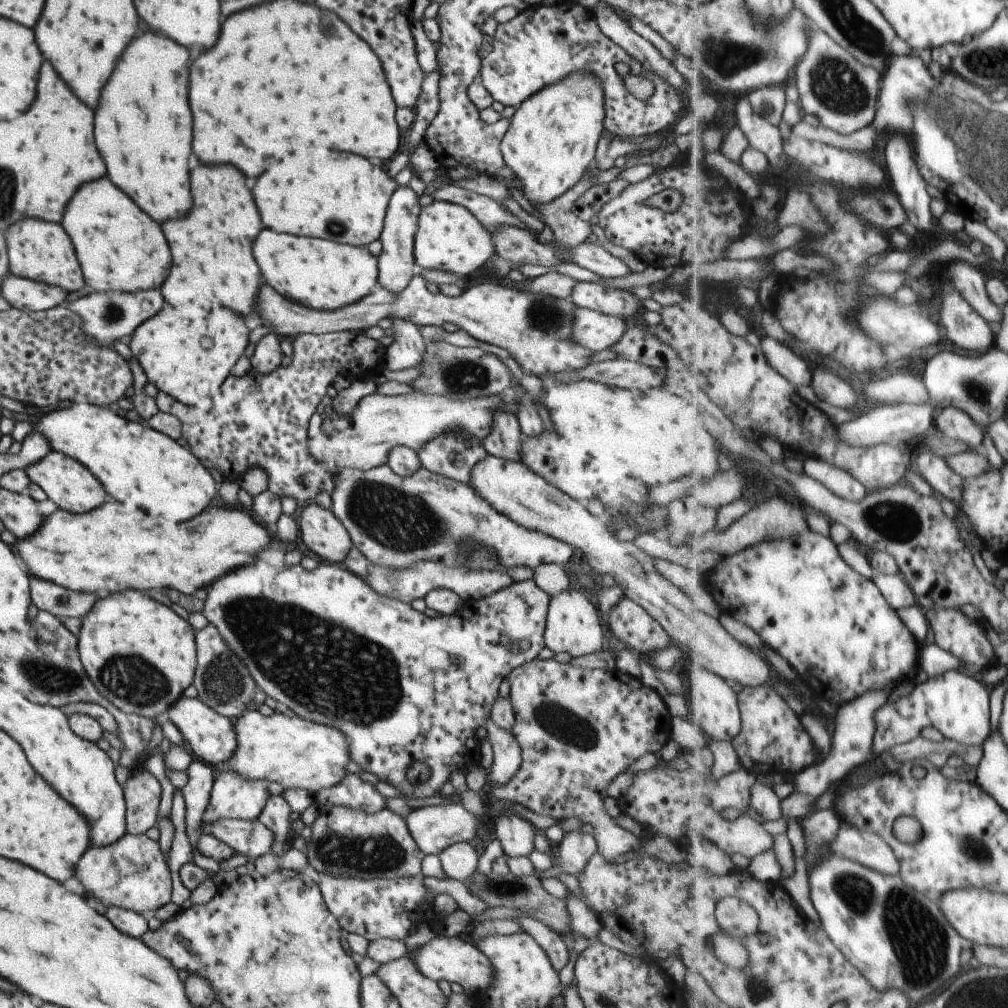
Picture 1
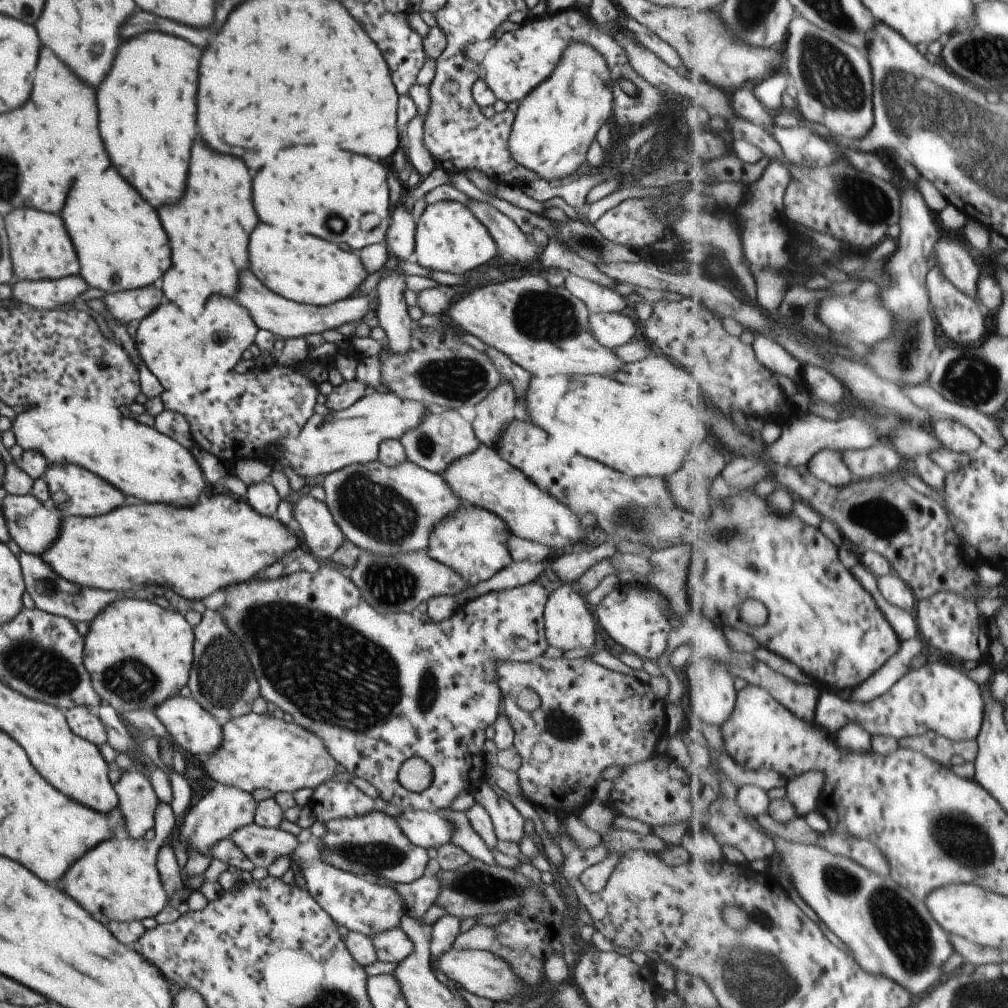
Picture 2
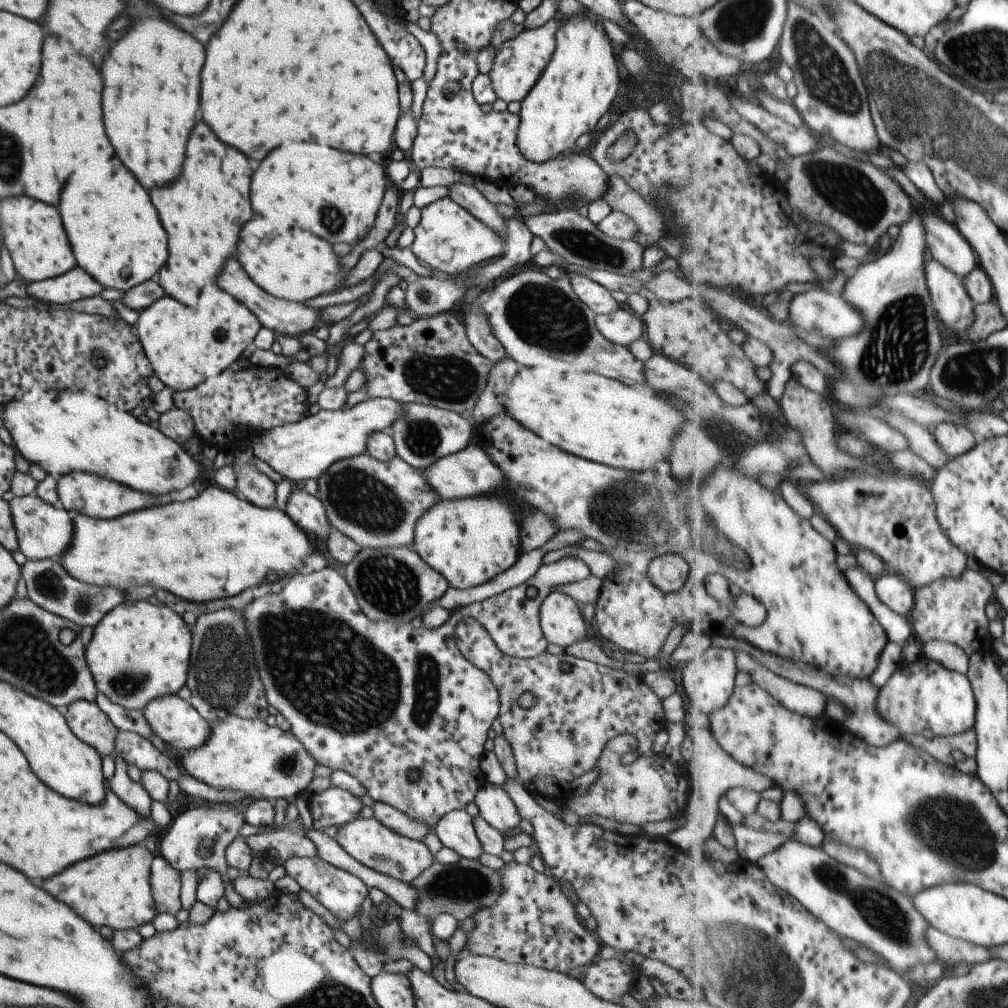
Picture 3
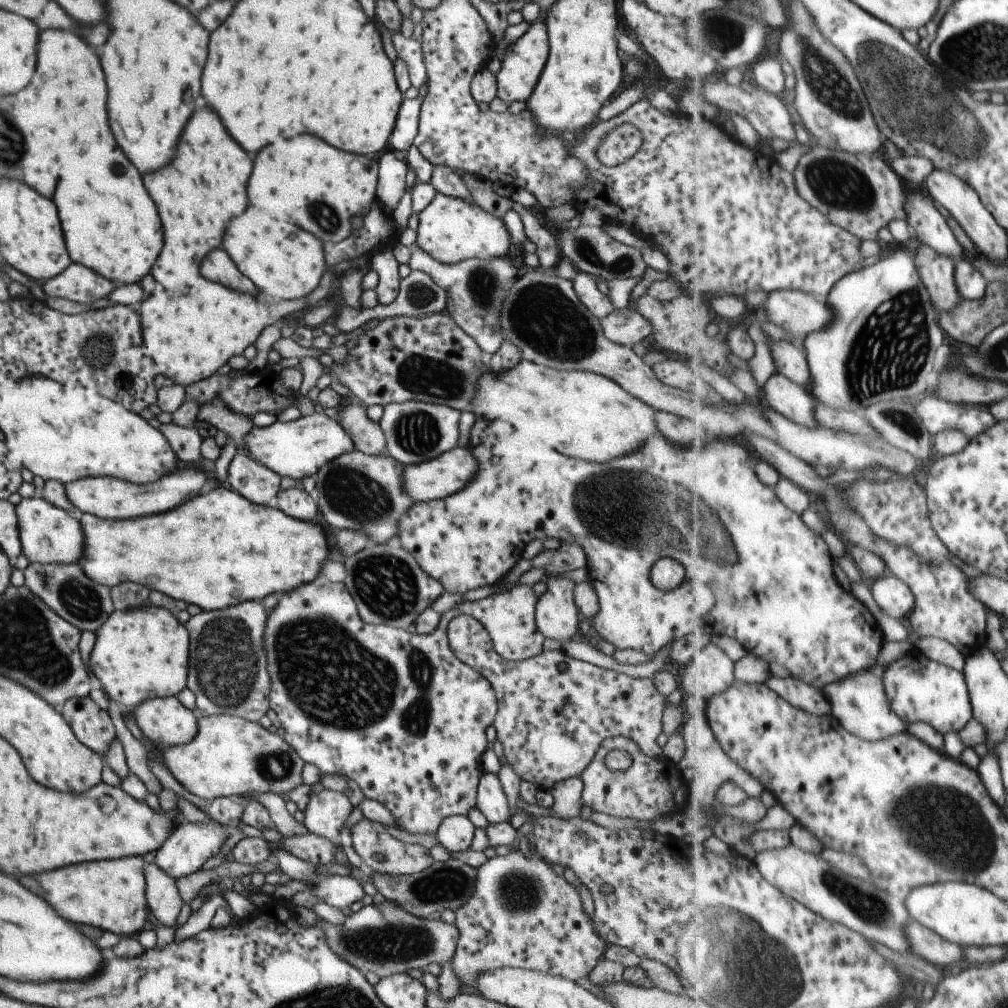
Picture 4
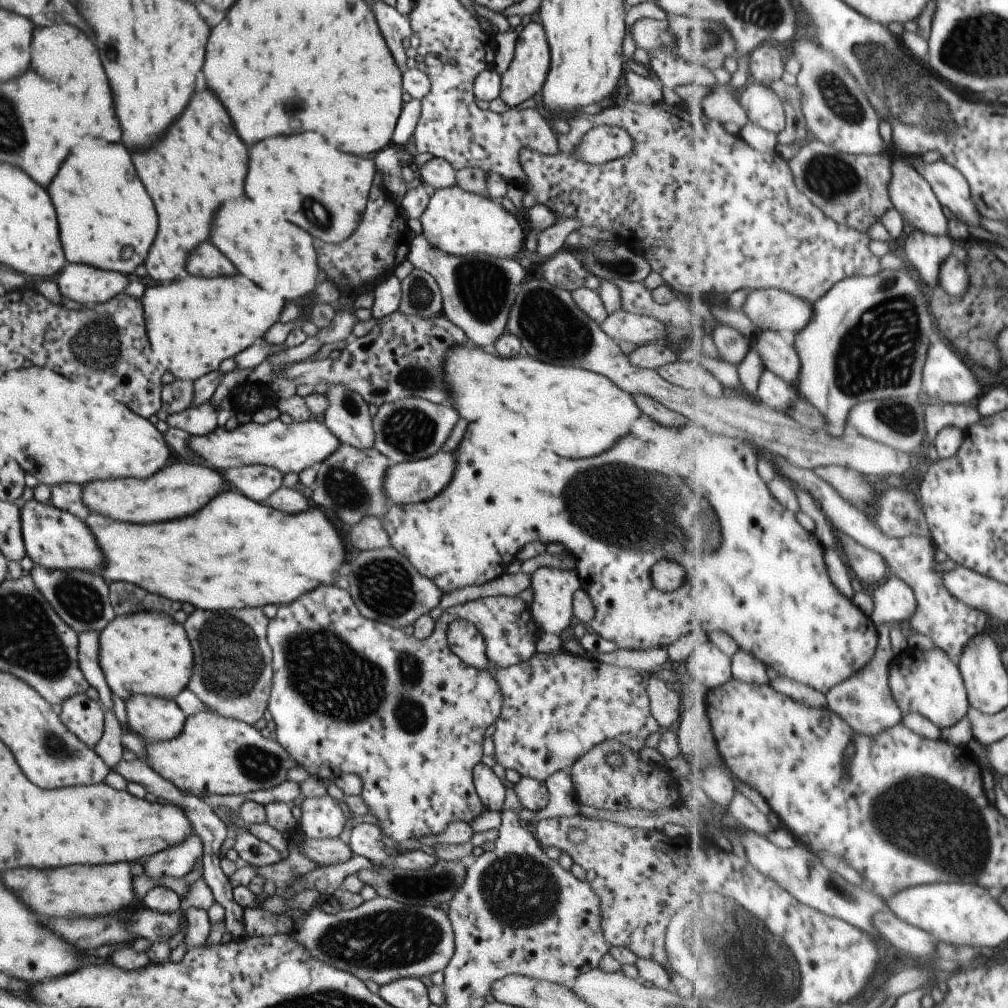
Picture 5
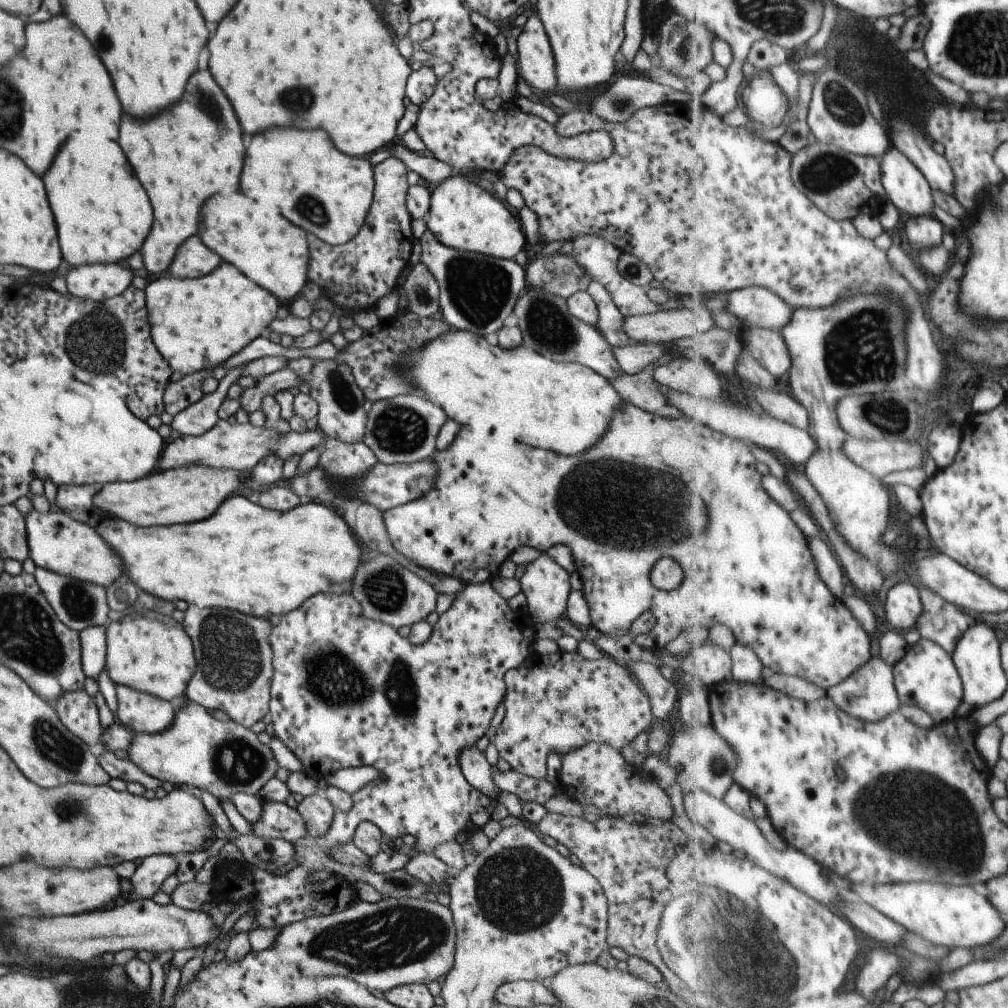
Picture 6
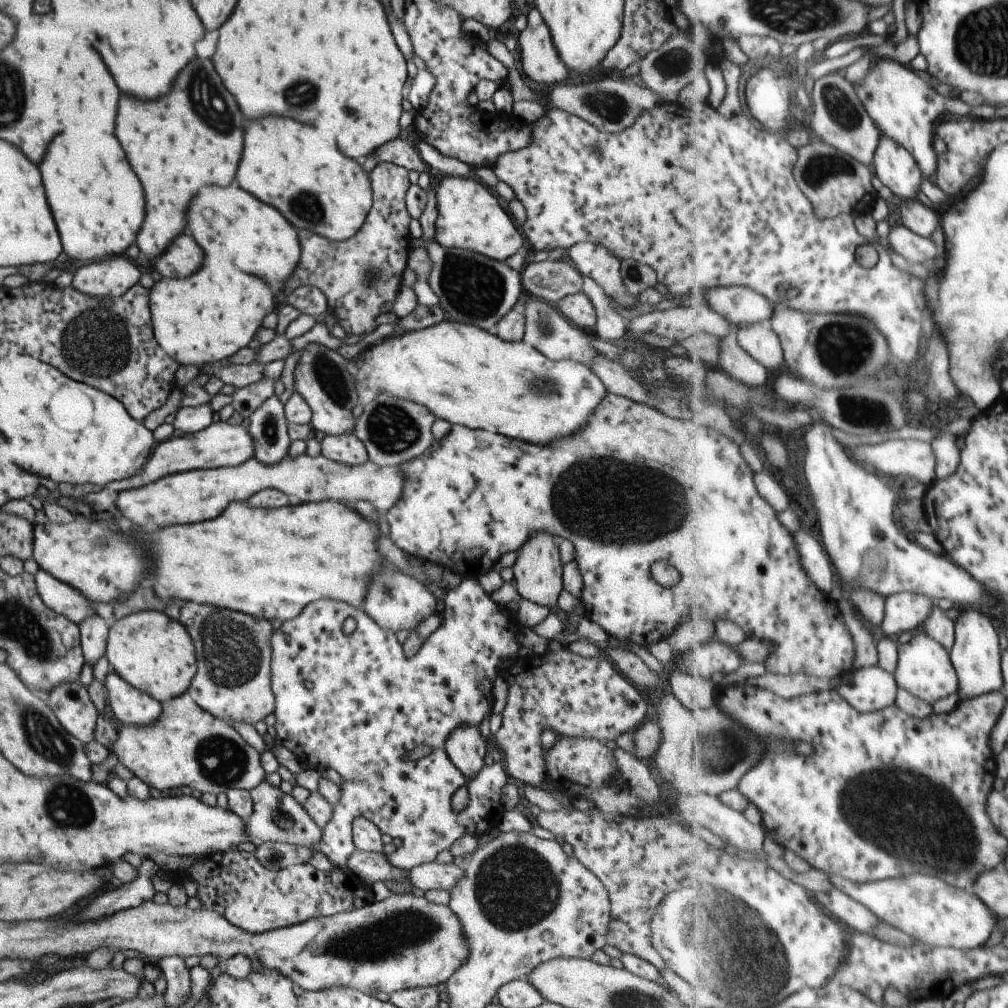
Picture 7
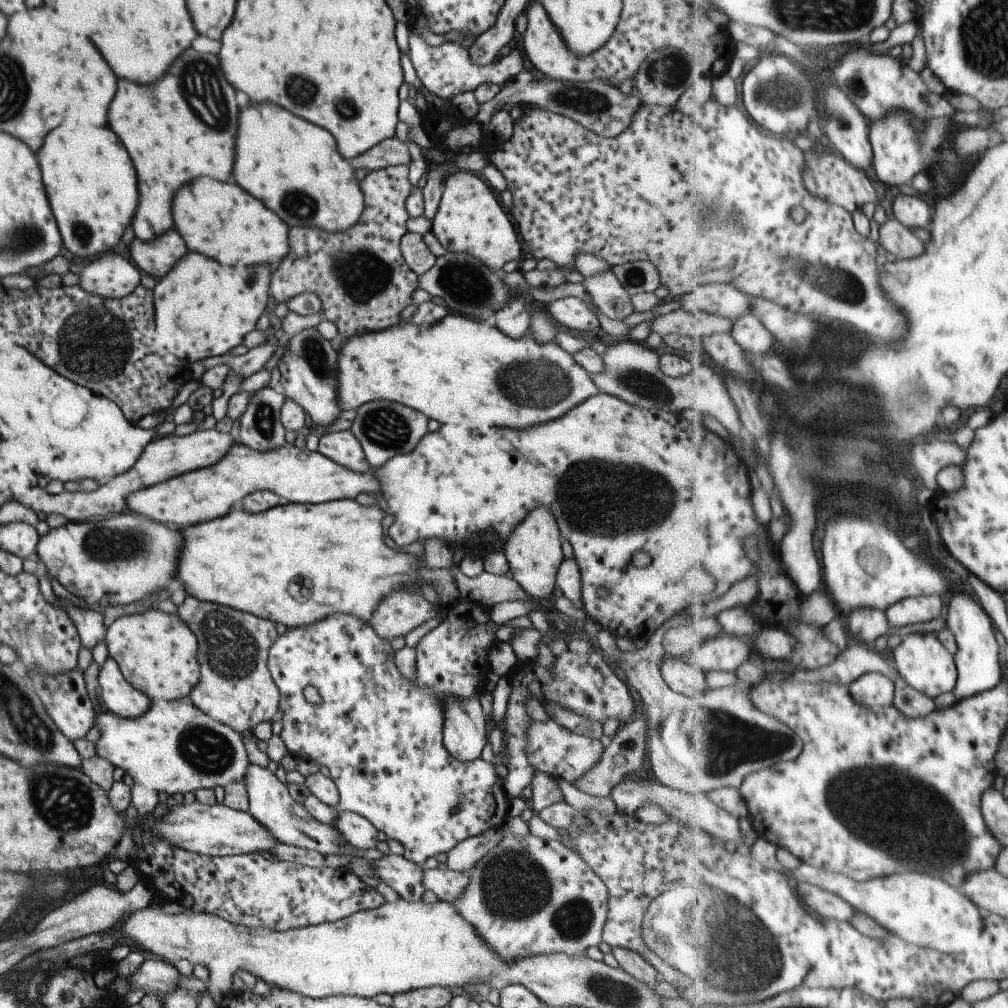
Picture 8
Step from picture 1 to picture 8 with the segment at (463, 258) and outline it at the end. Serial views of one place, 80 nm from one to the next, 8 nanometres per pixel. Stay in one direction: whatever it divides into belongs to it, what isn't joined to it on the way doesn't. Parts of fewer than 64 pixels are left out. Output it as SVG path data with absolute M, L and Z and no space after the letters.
M455 170L444 178L443 191L430 231L447 251L470 256L497 273L505 262L519 258L521 246L505 210L501 209L487 186L488 183L480 174L469 171Z

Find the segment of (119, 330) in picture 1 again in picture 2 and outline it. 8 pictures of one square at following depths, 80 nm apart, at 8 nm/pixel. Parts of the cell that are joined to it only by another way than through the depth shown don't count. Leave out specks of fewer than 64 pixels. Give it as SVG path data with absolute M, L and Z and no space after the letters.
M151 284L128 291L106 293L101 299L109 314L119 319L125 326L127 322L139 322L146 314L151 312L161 302L159 286Z

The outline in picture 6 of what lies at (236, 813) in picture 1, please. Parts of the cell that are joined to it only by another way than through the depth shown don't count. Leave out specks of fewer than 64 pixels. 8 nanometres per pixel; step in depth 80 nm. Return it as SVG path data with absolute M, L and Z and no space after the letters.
M159 854L143 858L134 873L128 878L128 893L123 894L125 901L149 899L170 875L175 874L178 861L174 855Z

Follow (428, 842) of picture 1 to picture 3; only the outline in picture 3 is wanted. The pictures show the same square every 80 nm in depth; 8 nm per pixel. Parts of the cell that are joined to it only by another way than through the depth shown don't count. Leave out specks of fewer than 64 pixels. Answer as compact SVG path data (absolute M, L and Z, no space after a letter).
M372 801L371 807L373 810L372 816L375 820L378 820L383 826L395 832L395 834L400 834L405 838L421 841L425 834L433 830L417 821L413 821L412 818L405 816L405 814L400 813L388 804Z

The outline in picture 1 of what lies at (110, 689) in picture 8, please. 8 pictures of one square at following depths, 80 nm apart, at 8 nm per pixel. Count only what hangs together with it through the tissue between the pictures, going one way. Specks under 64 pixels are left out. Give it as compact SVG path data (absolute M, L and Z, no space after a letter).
M179 697L163 715L164 719L169 720L177 728L189 752L205 764L215 766L219 762L225 762L233 754L236 740L232 721L211 710L197 697Z

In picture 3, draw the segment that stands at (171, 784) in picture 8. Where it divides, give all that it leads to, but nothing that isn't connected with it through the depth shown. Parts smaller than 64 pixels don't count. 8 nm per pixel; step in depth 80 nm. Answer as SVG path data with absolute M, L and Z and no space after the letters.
M235 715L209 723L206 739L180 758L183 770L196 781L215 790L240 790L261 795L271 801L291 798L302 791L312 780L312 770L318 765L290 732L282 732L271 720L262 722Z

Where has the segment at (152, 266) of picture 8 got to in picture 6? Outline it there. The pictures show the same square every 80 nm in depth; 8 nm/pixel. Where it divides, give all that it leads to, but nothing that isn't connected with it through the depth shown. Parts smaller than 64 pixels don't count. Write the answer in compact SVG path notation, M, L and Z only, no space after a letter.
M191 236L175 252L175 258L171 260L169 270L177 278L195 278L211 272L217 264L219 264L219 258L213 256L207 248L203 248L203 244L197 242L195 236Z

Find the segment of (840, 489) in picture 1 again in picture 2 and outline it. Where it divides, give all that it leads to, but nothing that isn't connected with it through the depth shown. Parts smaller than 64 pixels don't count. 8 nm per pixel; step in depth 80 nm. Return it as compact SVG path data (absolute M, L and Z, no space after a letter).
M833 448L820 450L809 462L809 470L813 476L825 482L831 482L833 486L847 486L849 483L855 483L851 469L843 460L841 450L833 450Z

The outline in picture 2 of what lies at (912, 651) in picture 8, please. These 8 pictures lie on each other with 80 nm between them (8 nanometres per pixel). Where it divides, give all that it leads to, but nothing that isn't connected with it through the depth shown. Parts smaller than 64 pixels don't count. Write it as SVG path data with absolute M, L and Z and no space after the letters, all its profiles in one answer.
M932 658L922 667L915 665L909 669L889 692L883 694L883 698L875 702L845 702L835 694L823 694L814 723L837 732L849 723L859 722L871 734L887 734L897 740L918 734L943 736L952 741L977 739L986 716L986 700L982 692L981 686L959 668Z

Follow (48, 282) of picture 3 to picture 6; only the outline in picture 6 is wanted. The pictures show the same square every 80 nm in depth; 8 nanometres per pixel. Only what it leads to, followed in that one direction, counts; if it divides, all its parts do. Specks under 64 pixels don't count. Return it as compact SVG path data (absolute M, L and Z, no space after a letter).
M93 263L77 265L65 276L69 296L98 303L121 294L130 286L134 272L129 272L126 263Z

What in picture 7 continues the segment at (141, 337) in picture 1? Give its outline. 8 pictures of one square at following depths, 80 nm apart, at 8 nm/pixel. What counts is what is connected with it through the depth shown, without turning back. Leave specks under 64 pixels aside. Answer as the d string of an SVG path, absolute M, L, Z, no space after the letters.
M207 258L185 278L157 280L148 297L159 348L183 366L198 367L228 359L249 344L261 320L273 308L273 291L261 278L239 272L231 264L209 264Z

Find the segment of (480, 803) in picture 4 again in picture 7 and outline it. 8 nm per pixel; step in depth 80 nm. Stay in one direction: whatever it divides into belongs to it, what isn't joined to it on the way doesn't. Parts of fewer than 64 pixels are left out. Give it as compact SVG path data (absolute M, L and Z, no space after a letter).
M460 724L443 741L443 750L449 760L466 776L466 779L481 777L483 756L488 745L475 725Z

